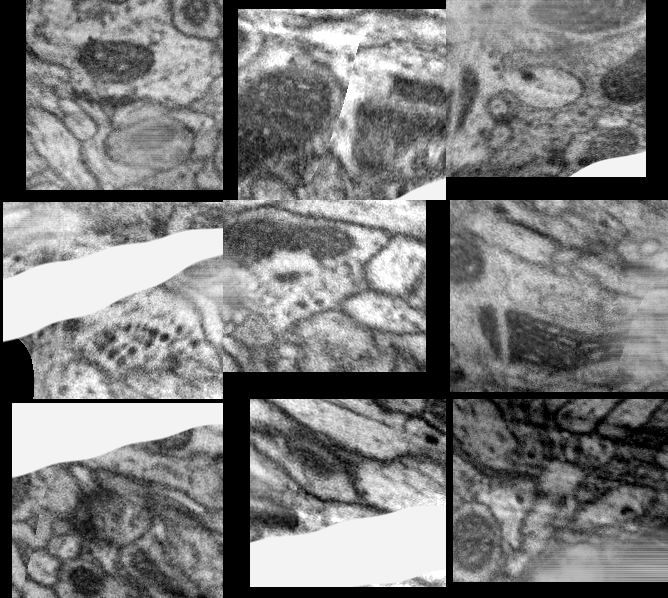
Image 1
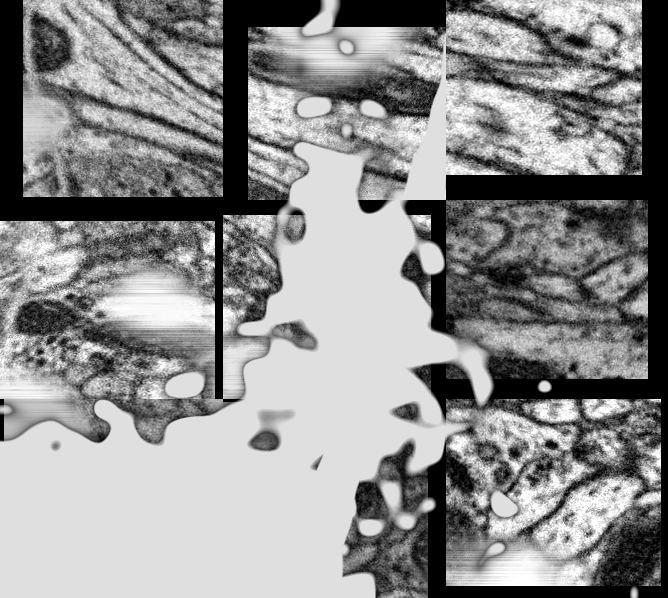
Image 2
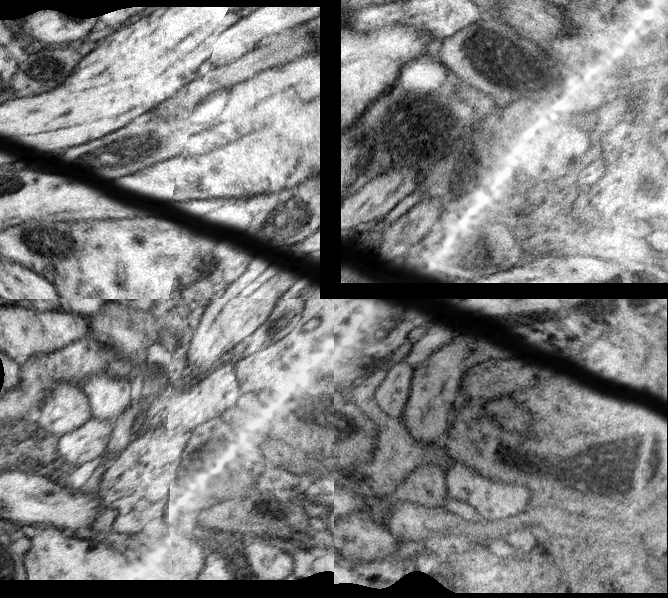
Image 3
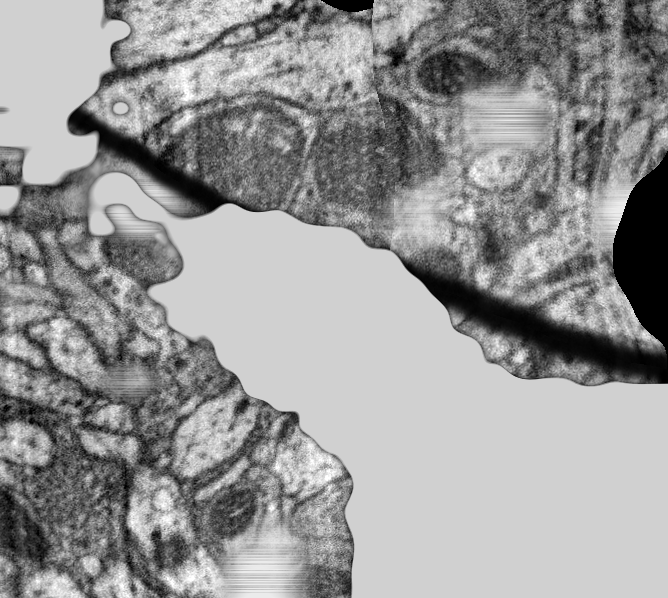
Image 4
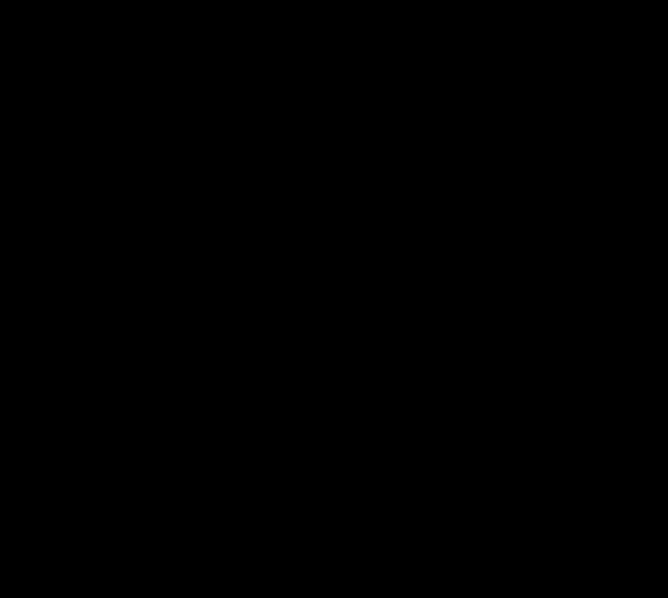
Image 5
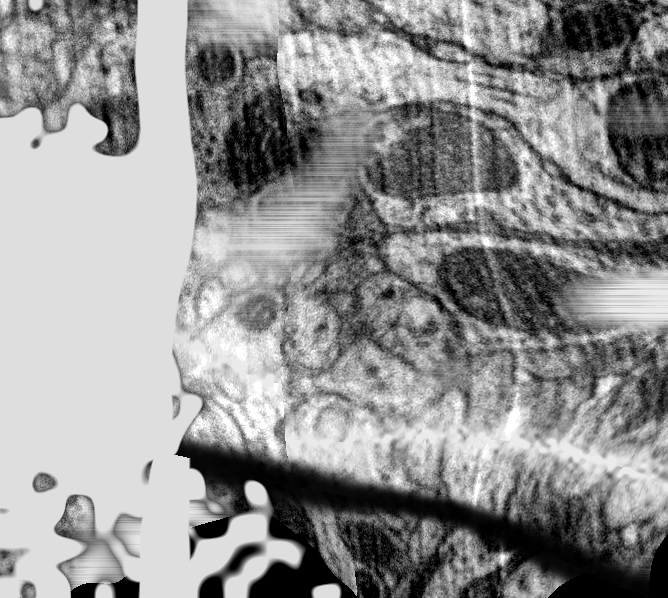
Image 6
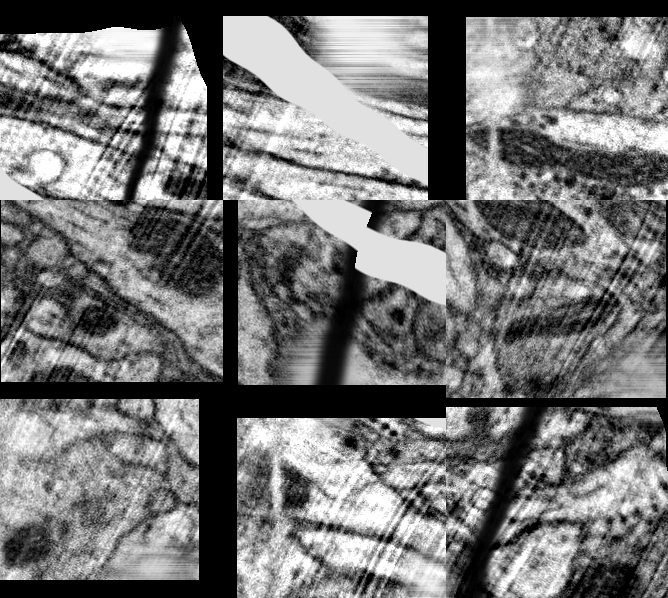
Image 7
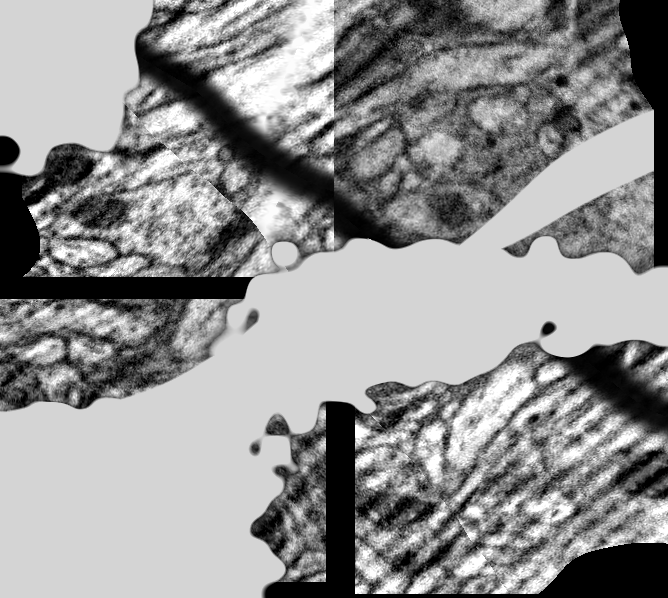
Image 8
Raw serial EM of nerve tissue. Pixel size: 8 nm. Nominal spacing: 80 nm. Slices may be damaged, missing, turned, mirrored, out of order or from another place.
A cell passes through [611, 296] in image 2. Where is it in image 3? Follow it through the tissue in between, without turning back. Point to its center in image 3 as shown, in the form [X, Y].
[22, 290]

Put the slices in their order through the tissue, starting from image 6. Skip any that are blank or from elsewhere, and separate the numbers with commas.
6, 4, 1, 3, 8, 7, 2

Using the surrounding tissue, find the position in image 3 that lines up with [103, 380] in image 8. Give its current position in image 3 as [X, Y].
[127, 434]

